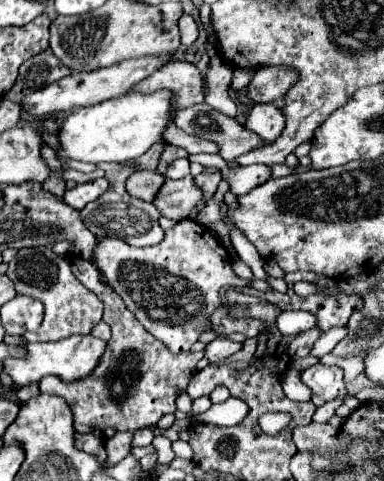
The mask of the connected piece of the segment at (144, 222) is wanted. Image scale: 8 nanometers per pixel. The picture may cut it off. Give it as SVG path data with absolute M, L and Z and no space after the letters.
M68 160L65 163L67 168L75 169L83 173L90 173L91 171L99 168L105 170L105 178L109 178L109 190L89 202L83 210L81 210L81 218L83 218L83 224L97 236L111 236L111 234L117 234L119 238L123 240L133 240L135 246L155 246L163 240L163 228L159 226L159 210L149 204L149 202L141 202L139 198L133 198L127 194L125 190L125 178L133 174L133 166L127 166L127 164L121 163L99 163L89 164L76 160Z

